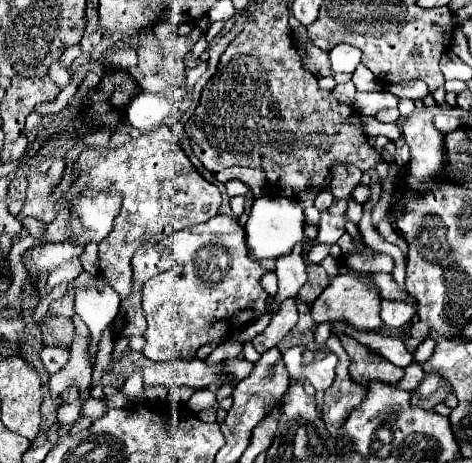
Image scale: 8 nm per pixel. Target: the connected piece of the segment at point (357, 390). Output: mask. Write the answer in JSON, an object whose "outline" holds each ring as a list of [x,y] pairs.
{"outline":[[[332,334],[326,342],[326,347],[337,355],[336,376],[331,388],[325,392],[323,404],[323,422],[329,434],[337,441],[339,428],[347,422],[349,414],[367,398],[369,390],[365,386],[357,386],[349,378],[350,357],[342,347],[339,338]]]}

